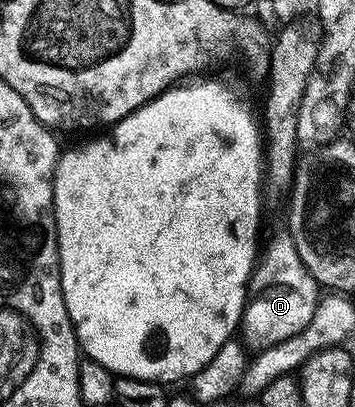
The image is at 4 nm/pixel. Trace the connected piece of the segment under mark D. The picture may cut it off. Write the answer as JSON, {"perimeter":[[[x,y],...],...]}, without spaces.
{"perimeter":[[[280,227],[265,247],[263,244],[248,282],[248,291],[248,300],[241,317],[241,330],[249,342],[256,341],[260,347],[276,344],[291,335],[300,334],[303,327],[310,323],[320,298],[320,286],[302,263],[287,228]]]}

